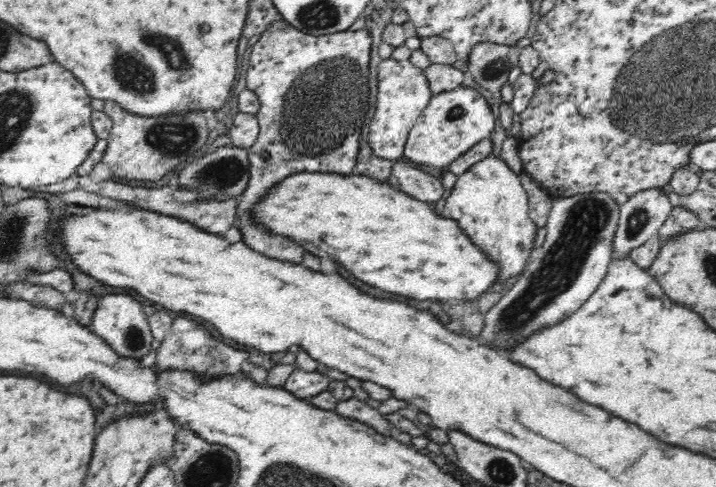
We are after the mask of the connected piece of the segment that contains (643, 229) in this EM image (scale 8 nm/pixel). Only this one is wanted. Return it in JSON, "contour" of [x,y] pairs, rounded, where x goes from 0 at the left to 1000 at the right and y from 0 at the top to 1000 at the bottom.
{"contour":[[[905,390],[881,407],[874,419],[866,421],[865,460],[855,499],[856,534],[880,532],[885,513],[899,505],[913,480],[920,480],[920,472],[929,464],[939,431],[933,400],[922,390]]]}

